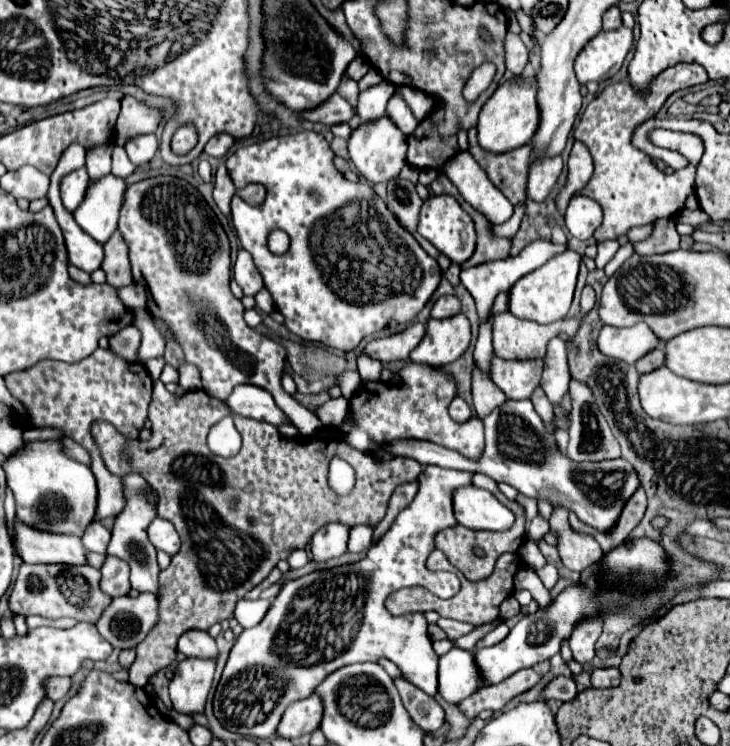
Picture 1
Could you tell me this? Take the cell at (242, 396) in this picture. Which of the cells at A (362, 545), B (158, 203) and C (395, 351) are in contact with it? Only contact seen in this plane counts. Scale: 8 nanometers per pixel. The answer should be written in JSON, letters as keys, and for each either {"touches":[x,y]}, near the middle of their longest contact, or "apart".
{"A":"apart","B":{"touches":[267,391]},"C":"apart"}

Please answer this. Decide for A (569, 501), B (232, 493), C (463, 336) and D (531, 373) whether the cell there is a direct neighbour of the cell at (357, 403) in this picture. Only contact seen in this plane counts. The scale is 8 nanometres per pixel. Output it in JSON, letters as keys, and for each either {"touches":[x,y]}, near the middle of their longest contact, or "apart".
{"A":{"touches":[430,441]},"B":{"touches":[349,444]},"C":{"touches":[423,363]},"D":"apart"}

